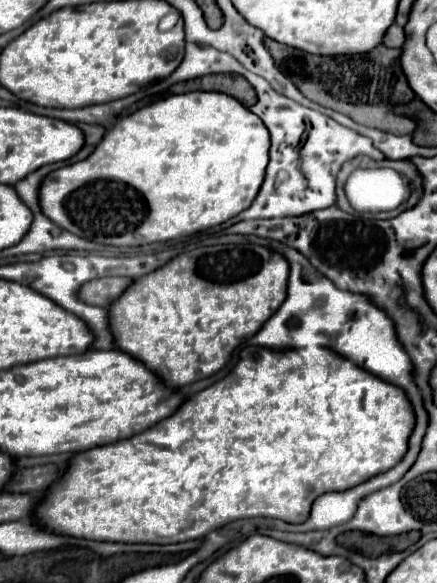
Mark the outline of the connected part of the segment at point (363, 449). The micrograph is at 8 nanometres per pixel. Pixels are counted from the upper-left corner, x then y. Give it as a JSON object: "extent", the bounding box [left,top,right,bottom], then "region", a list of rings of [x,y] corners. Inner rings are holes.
{"extent":[34,346,414,544],"region":[[[246,346],[240,350],[238,364],[222,380],[214,382],[202,392],[188,396],[184,404],[180,404],[180,410],[168,416],[168,420],[154,424],[142,434],[136,434],[106,446],[96,446],[92,450],[84,450],[72,456],[62,468],[60,476],[44,492],[44,504],[40,504],[40,512],[36,512],[34,520],[40,520],[40,524],[44,524],[44,528],[52,528],[52,532],[64,532],[70,538],[74,536],[84,540],[128,542],[128,544],[176,544],[186,540],[198,540],[228,522],[234,522],[240,518],[254,518],[254,516],[278,518],[290,524],[304,522],[310,514],[312,502],[320,494],[334,492],[334,490],[348,490],[380,472],[386,472],[404,456],[404,450],[408,448],[408,436],[412,434],[412,426],[414,426],[414,418],[412,418],[414,412],[408,404],[408,398],[404,396],[406,396],[404,390],[394,388],[392,384],[372,376],[366,370],[360,370],[356,364],[344,360],[342,356],[338,356],[328,348],[312,348],[312,350],[300,350],[300,352],[294,352],[294,350],[274,352],[270,348]]]}

